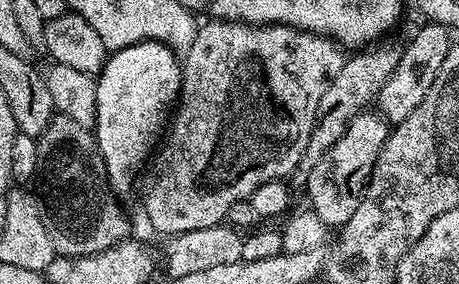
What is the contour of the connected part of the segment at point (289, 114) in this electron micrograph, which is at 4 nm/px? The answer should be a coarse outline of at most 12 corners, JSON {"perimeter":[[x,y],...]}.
{"perimeter":[[209,19],[140,200],[171,238],[300,164],[346,52]]}

